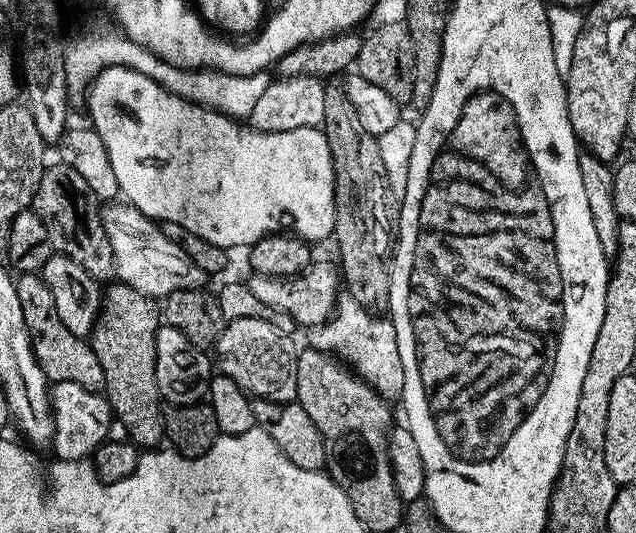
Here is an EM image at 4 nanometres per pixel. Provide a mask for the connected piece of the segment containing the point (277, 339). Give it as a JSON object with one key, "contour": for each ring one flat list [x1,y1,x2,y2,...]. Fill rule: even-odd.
{"contour":[[235,319,226,321,225,328,222,330,215,343,217,358,215,354,215,366,222,374,226,374,239,388,243,388,245,393,254,399,263,401,273,401,279,403,292,403,297,397,297,364,294,355,289,355,289,350,285,347,286,339,283,335,271,326,268,322,261,319]]}

